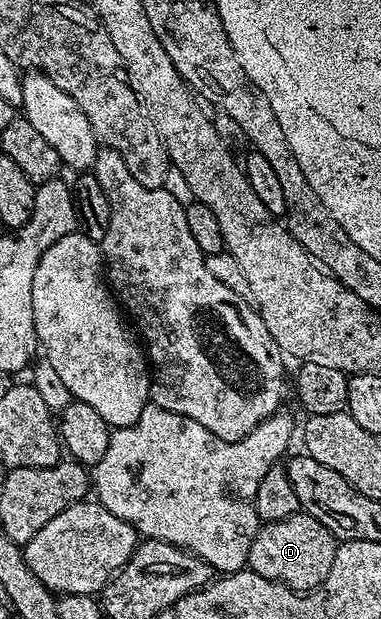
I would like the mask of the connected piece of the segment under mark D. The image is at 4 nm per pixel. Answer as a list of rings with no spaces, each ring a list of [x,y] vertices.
[[[302,511],[295,513],[295,519],[268,521],[269,533],[260,528],[253,539],[253,551],[249,551],[247,560],[249,568],[270,581],[277,581],[288,589],[306,595],[318,590],[326,582],[329,571],[333,567],[333,559],[337,542],[335,536],[317,519],[313,519]]]

